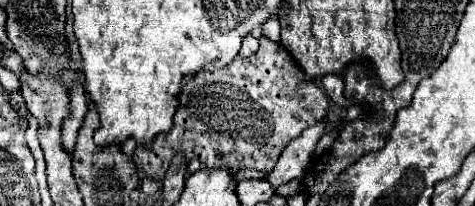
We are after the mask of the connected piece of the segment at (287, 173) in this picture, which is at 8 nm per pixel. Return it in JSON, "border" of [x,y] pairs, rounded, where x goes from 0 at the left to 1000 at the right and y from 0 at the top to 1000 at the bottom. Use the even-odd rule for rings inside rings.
{"border":[[[686,573],[669,583],[665,612],[653,612],[644,621],[627,670],[619,670],[602,718],[598,738],[589,748],[577,825],[564,845],[564,874],[573,883],[577,913],[619,874],[619,864],[640,864],[644,854],[644,816],[653,806],[653,767],[657,767],[657,738],[669,699],[669,680],[678,670],[682,631],[691,621],[686,602]]]}

